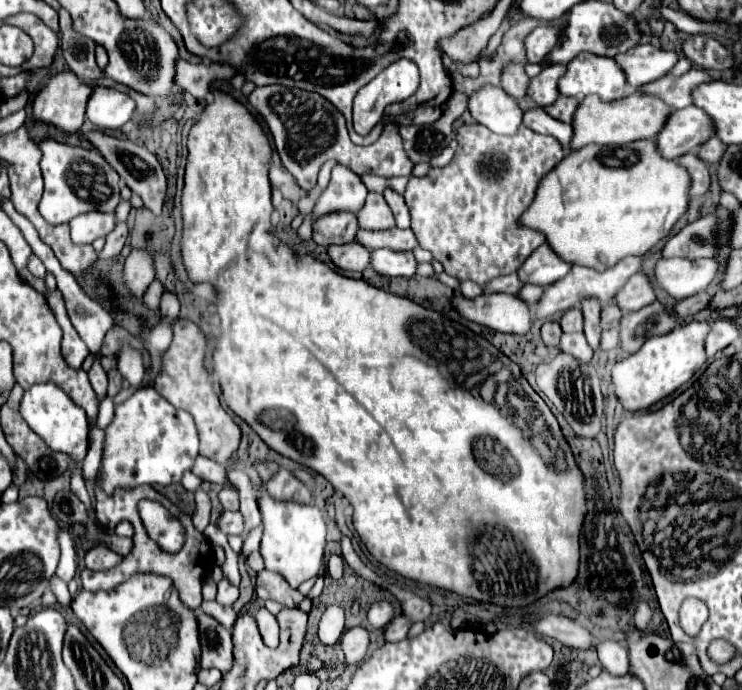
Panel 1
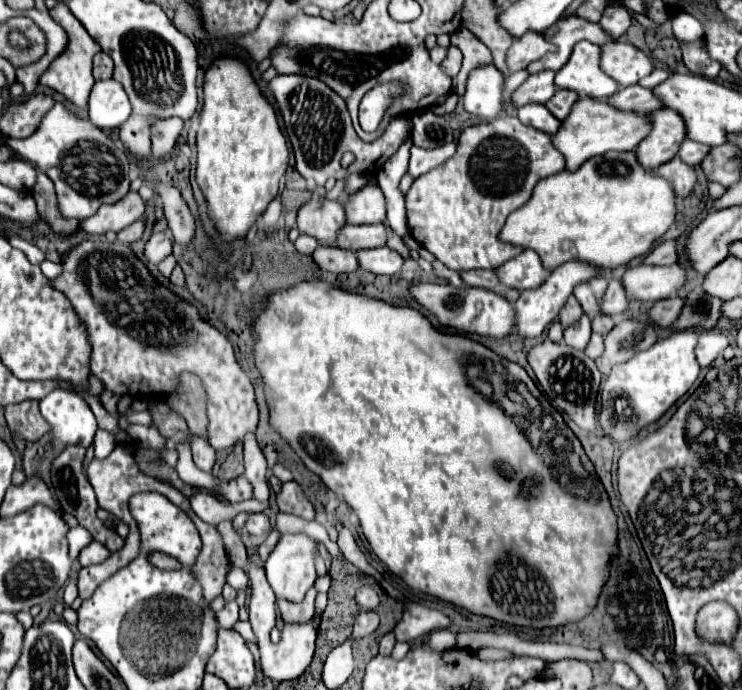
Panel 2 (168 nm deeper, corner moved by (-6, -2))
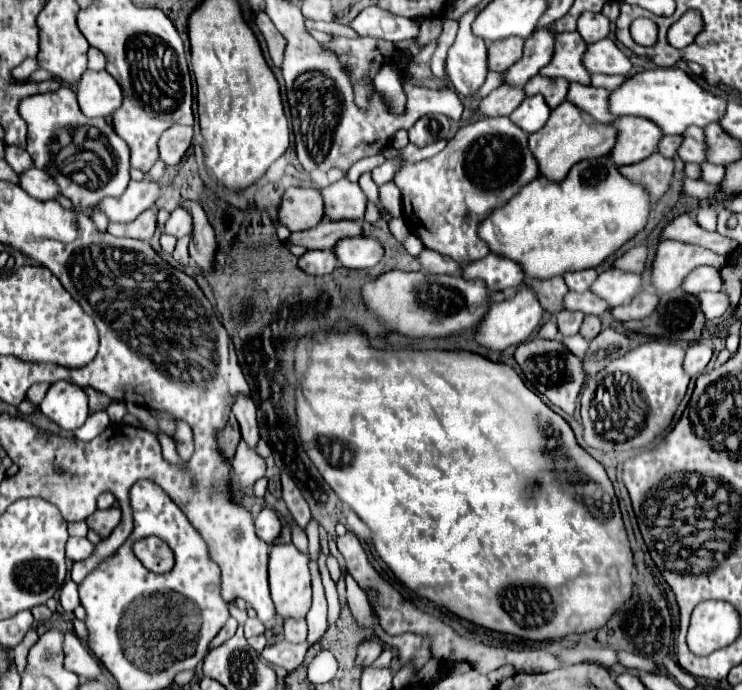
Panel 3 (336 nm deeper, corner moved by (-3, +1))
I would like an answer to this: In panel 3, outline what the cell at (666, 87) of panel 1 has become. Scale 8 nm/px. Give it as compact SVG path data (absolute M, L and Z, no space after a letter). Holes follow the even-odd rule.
M570 85L568 91L568 101L572 105L576 105L580 111L590 113L596 121L600 123L610 123L616 117L610 115L608 111L608 89L598 89L598 87L590 87L590 85Z

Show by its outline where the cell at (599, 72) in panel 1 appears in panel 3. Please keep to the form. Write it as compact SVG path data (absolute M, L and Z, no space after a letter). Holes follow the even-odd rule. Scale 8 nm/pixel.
M578 31L574 33L558 33L556 35L556 53L552 55L552 61L540 69L540 75L544 77L564 77L566 81L590 83L590 73L582 65L582 53L586 49L584 39Z

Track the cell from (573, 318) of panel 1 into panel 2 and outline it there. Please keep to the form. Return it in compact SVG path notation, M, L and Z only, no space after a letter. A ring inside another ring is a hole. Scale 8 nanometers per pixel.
M571 296L571 298L567 300L567 304L563 306L561 314L559 314L559 322L561 322L561 326L563 326L563 328L569 328L571 324L575 324L575 322L581 318L581 314L583 314L581 304L577 302L577 298L575 298L575 296Z

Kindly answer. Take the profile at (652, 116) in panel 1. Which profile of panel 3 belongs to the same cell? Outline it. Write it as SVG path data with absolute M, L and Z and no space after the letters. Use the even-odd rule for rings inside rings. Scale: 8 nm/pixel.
M568 101L552 109L546 125L540 131L530 133L528 137L532 155L536 157L536 161L540 161L540 175L548 177L550 181L562 181L568 175L570 167L580 161L604 157L614 147L614 143L616 143L616 131L610 125L596 123L588 113L580 111Z

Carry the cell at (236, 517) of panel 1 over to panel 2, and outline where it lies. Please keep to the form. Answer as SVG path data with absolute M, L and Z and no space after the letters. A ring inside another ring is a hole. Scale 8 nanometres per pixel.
M249 514L247 522L245 522L245 530L253 536L265 536L271 532L269 518L265 514Z

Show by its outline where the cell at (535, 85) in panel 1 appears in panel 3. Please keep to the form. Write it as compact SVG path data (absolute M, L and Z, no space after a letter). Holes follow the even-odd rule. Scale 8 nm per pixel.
M500 85L498 89L494 89L488 97L484 97L478 105L478 111L482 113L482 117L502 117L502 115L510 115L524 99L524 89L522 87L508 87L508 85Z

